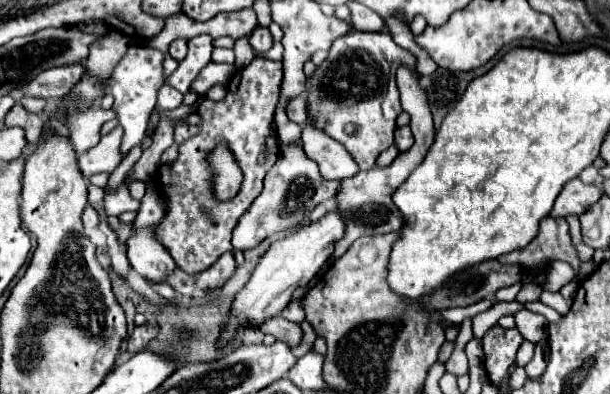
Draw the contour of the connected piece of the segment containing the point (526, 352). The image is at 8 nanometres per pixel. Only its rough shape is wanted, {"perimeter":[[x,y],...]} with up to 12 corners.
{"perimeter":[[524,340],[516,354],[516,366],[525,367],[532,359],[534,345]]}

